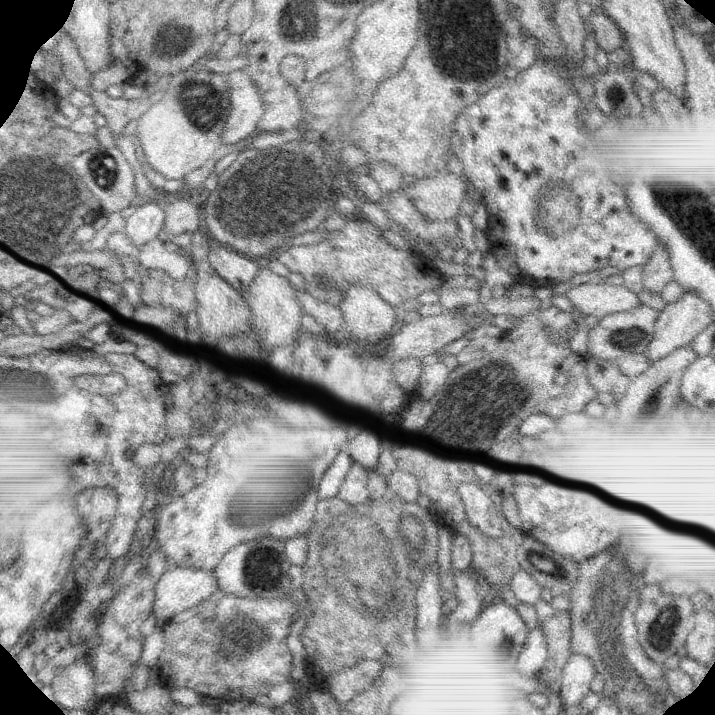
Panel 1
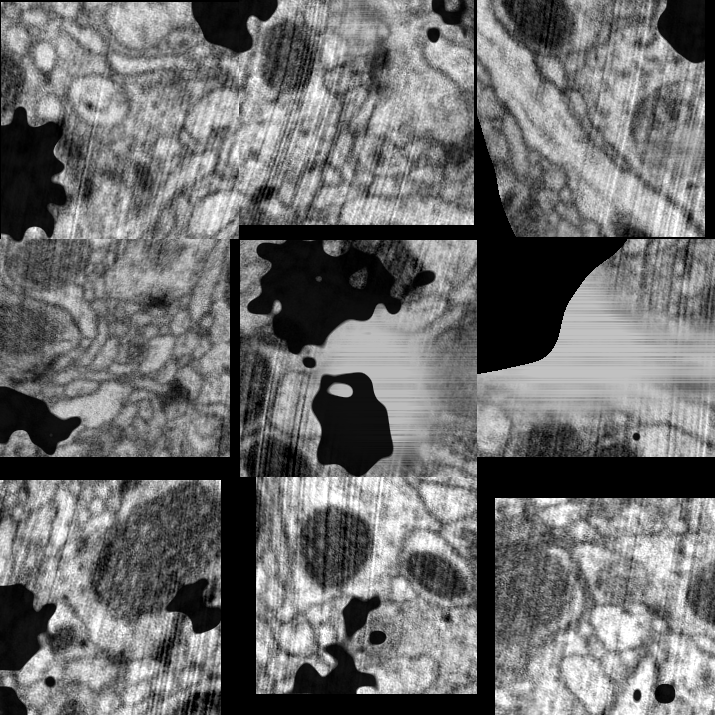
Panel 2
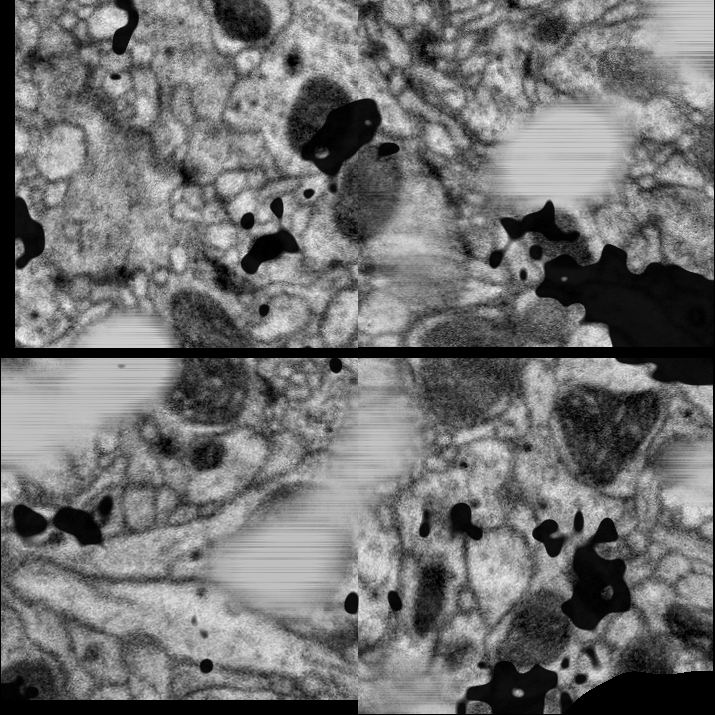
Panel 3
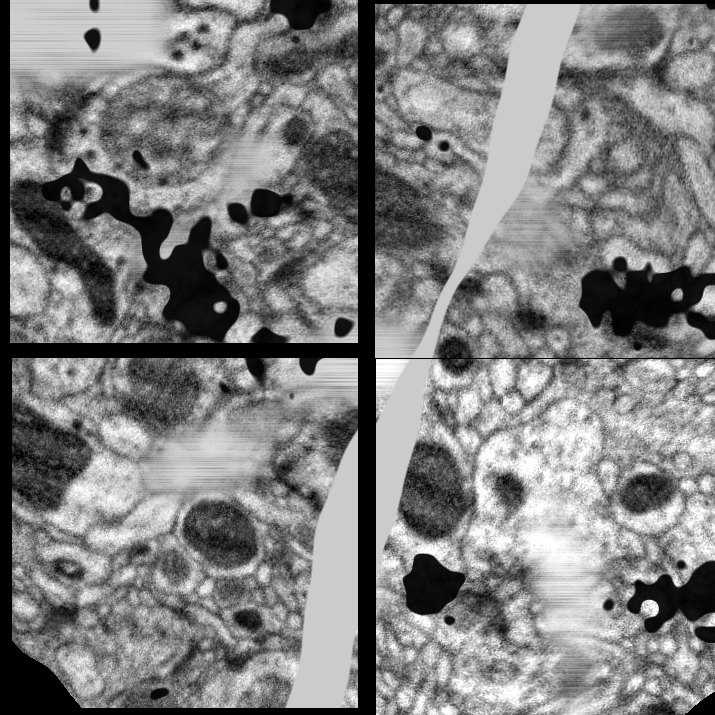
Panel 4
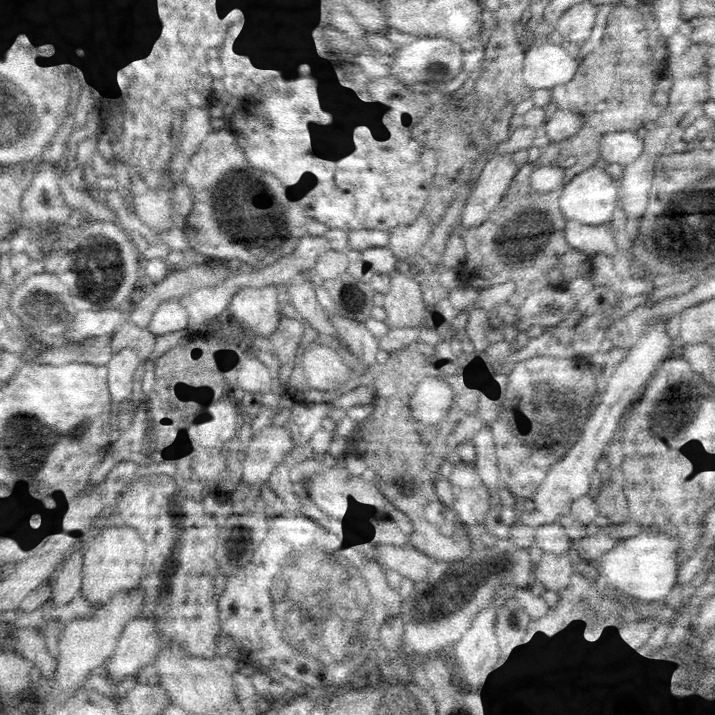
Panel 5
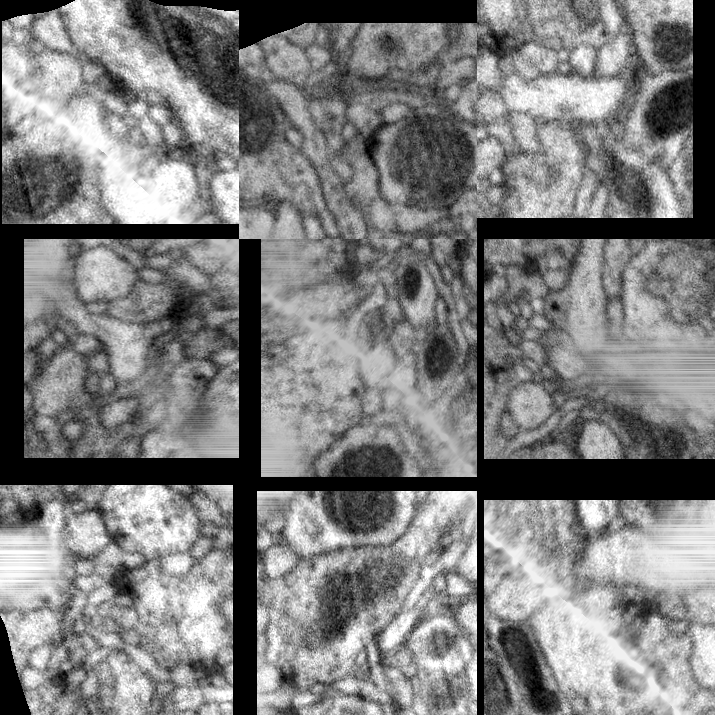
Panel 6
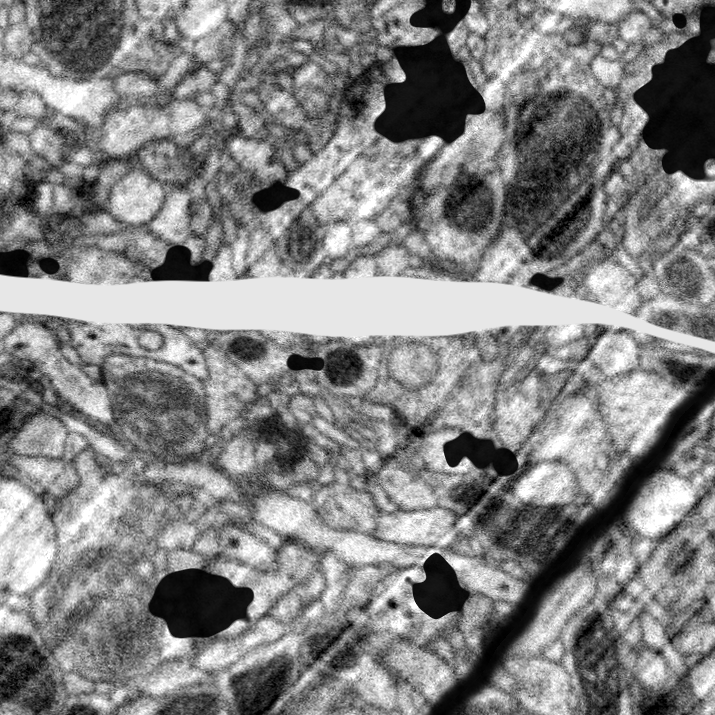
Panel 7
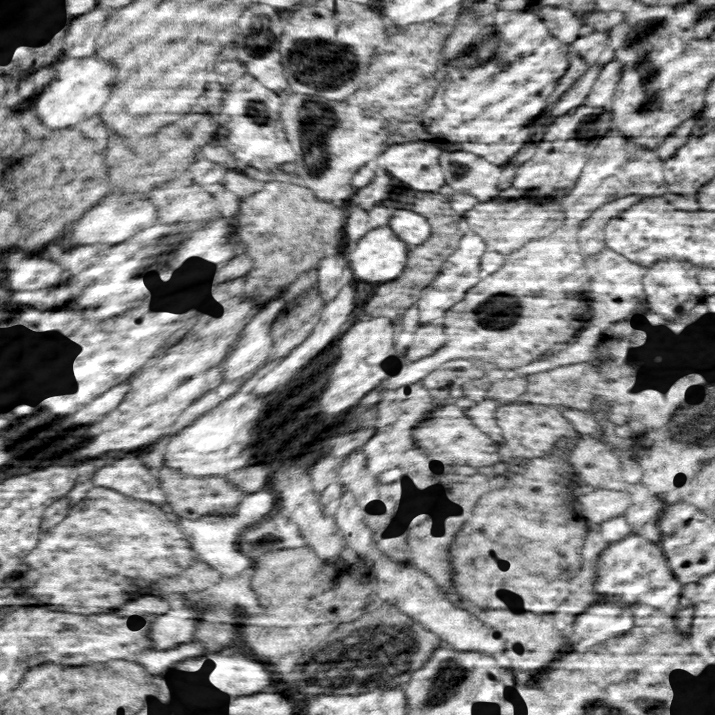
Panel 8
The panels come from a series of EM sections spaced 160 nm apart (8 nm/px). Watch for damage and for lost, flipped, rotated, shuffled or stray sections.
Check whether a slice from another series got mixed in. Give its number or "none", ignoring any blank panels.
8

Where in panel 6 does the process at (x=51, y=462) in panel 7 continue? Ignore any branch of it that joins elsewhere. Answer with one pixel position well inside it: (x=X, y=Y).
(x=472, y=43)

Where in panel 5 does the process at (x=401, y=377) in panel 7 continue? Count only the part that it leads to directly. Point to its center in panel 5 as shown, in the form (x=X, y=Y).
(x=405, y=457)

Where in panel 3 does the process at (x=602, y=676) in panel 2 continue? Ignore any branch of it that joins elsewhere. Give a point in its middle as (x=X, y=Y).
(x=368, y=371)

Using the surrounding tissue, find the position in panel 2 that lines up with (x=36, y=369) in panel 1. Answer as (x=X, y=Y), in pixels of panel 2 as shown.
(x=271, y=72)

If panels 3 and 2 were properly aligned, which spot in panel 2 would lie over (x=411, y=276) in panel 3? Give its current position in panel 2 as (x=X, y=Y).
(x=633, y=590)

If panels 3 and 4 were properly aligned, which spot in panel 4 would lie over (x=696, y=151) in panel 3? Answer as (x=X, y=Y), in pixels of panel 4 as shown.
(x=188, y=702)

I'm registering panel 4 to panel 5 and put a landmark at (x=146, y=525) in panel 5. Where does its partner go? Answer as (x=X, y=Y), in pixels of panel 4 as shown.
(x=71, y=298)

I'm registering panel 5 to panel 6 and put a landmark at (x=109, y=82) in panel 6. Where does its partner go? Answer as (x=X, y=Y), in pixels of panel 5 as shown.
(x=712, y=131)

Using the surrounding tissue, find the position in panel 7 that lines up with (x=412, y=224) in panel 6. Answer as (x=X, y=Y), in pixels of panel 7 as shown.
(x=209, y=378)

